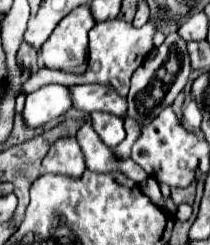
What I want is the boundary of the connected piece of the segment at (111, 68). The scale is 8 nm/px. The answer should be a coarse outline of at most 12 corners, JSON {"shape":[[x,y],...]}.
{"shape":[[123,19],[89,31],[85,75],[41,67],[23,83],[99,83],[121,97],[133,71],[149,57],[155,27]]}

